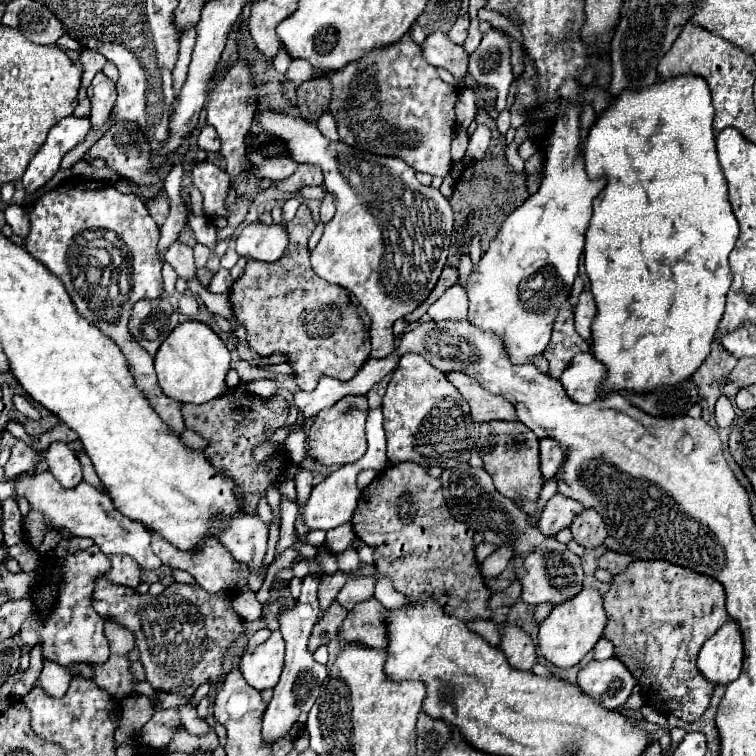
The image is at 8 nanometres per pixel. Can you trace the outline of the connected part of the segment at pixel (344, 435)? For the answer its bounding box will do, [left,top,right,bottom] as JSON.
[308,396,368,466]

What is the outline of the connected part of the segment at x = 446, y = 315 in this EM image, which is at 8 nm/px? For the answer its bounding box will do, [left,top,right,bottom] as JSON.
[428,284,468,322]

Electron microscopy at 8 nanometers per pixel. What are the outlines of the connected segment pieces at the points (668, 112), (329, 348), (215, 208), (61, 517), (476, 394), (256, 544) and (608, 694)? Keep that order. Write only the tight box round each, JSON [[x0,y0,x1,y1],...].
[[584,76,738,398],[230,204,370,392],[192,162,228,216],[16,472,162,570],[446,372,516,422],[218,516,268,580],[578,658,636,710]]

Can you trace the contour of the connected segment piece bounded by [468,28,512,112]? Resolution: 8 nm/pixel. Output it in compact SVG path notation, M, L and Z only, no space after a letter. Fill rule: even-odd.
M490 28L478 50L470 56L468 72L480 86L498 90L498 112L506 110L506 94L512 84L512 66L510 66L510 40L500 28Z

